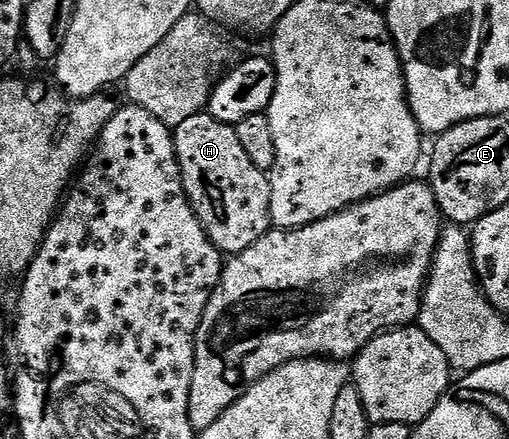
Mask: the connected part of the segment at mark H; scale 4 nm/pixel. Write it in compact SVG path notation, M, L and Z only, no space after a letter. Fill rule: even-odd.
M207 114L186 118L174 129L176 141L176 161L180 163L180 176L184 179L184 192L188 201L204 227L204 233L212 240L212 245L221 253L235 254L246 250L254 242L261 240L273 227L270 214L270 186L272 181L269 173L258 170L254 162L250 162L246 150L242 150L242 142L238 142L238 134L231 124L218 122Z

